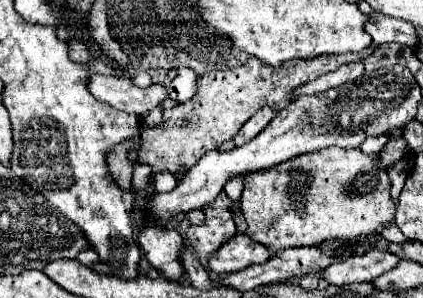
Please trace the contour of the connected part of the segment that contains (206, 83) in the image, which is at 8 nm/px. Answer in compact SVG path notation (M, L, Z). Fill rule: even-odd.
M369 47L361 53L345 53L345 55L321 55L321 57L315 57L315 59L307 59L307 61L287 61L285 65L281 65L279 69L267 69L265 63L261 63L259 59L251 57L245 65L237 67L237 69L225 69L225 71L209 71L205 75L199 77L197 85L199 85L199 91L195 93L193 99L185 101L183 105L177 105L173 109L163 109L163 117L161 117L161 125L157 127L141 127L141 133L137 137L131 137L129 141L123 141L121 145L115 145L109 153L107 153L107 165L109 165L109 171L111 171L111 177L115 181L115 185L119 185L121 191L131 191L131 177L133 177L133 165L135 163L145 163L153 169L153 175L161 173L161 171L169 171L169 173L177 173L179 169L183 169L185 165L191 167L199 161L199 157L203 157L207 151L213 151L213 149L219 149L221 143L225 141L231 141L237 131L243 127L243 123L247 123L261 107L269 105L271 109L275 111L281 111L285 109L289 103L291 103L291 93L293 89L297 89L299 85L303 83L309 83L313 79L317 79L319 75L325 75L329 71L335 71L337 67L341 67L343 63L351 63L351 61L359 61L367 55L373 53L375 47ZM137 145L137 159L135 163L129 161L129 151L131 147Z

